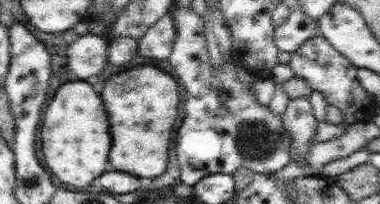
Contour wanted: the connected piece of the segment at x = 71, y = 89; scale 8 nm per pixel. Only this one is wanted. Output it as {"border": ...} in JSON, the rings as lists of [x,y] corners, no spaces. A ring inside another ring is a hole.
{"border":[[[66,82],[51,91],[52,102],[43,112],[42,150],[46,166],[62,183],[70,186],[90,186],[108,164],[112,148],[110,124],[100,94],[88,82]]]}

